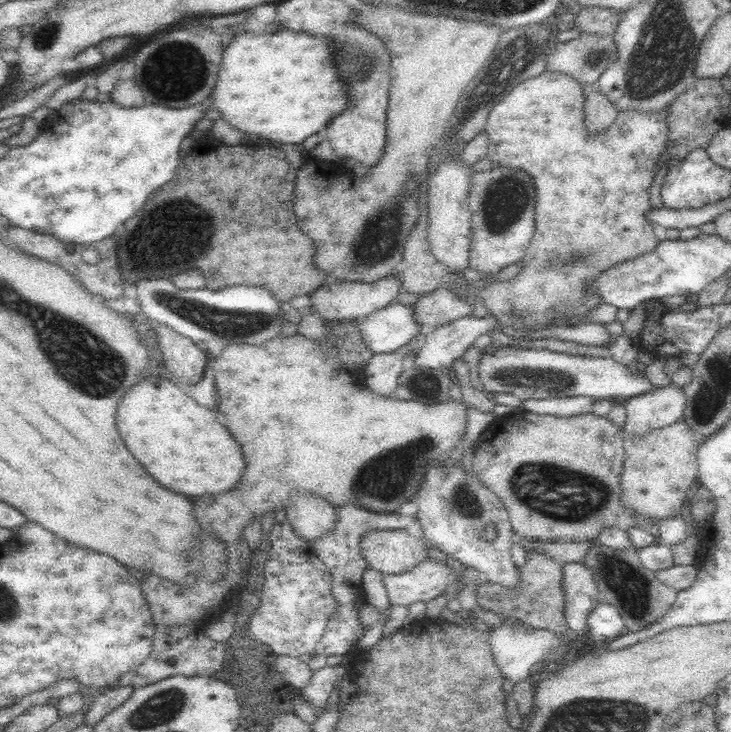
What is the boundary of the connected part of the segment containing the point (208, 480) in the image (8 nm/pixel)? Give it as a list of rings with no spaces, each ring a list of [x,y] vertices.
[[[169,376],[143,378],[144,380],[141,379],[124,394],[116,414],[116,424],[126,448],[136,456],[136,460],[146,466],[146,470],[157,482],[176,493],[180,492],[180,495],[212,496],[234,489],[245,472],[244,453],[236,444],[236,440],[232,440],[232,434],[226,430],[226,425],[222,426],[215,409],[197,404],[186,392],[181,391]]]

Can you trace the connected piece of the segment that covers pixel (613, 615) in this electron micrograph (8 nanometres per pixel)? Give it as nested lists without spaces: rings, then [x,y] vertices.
[[[599,603],[588,615],[587,627],[593,642],[609,641],[626,631],[619,609],[611,604]]]

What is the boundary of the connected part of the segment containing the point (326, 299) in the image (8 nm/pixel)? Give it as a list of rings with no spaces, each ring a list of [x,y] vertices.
[[[394,274],[371,283],[332,280],[332,282],[328,281],[328,284],[322,284],[314,292],[308,294],[309,306],[320,318],[333,323],[348,319],[361,319],[394,302],[400,290],[402,290],[401,279]]]

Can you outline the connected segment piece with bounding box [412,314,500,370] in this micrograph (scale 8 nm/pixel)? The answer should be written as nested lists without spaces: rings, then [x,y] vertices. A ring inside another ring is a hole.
[[[490,314],[482,318],[464,316],[433,330],[427,330],[426,343],[417,352],[412,367],[448,370],[454,360],[464,356],[479,336],[498,328],[499,322]]]

